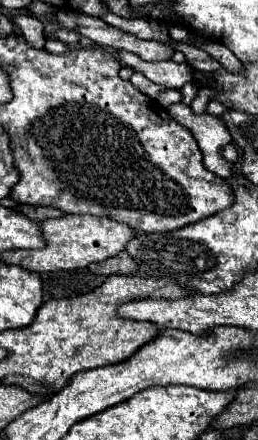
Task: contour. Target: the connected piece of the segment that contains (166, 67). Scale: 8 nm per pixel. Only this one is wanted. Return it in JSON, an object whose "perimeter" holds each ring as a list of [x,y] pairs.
{"perimeter":[[[121,50],[119,52],[119,62],[123,66],[127,66],[127,68],[139,72],[139,74],[143,74],[151,82],[165,86],[165,88],[179,90],[185,82],[189,82],[193,78],[193,72],[191,72],[189,64],[177,64],[173,60],[165,60],[165,62],[145,62],[137,54]]]}

